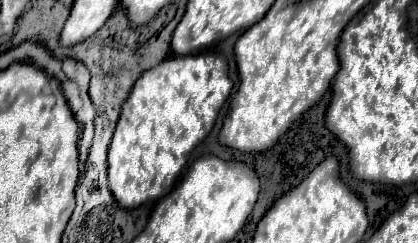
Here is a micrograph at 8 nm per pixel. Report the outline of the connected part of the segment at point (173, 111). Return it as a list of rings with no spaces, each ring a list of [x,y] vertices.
[[[216,54],[170,56],[144,72],[126,102],[108,152],[108,178],[120,208],[160,200],[180,180],[190,152],[212,130],[218,110],[232,90],[226,64]]]

